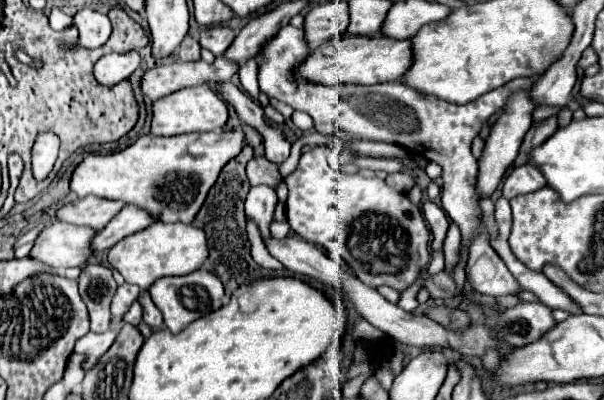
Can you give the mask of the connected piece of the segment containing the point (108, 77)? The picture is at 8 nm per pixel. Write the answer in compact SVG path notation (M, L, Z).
M130 51L130 53L110 53L100 57L100 61L94 65L94 79L100 85L112 87L116 83L120 83L122 79L130 77L136 69L140 67L140 55L138 51Z

